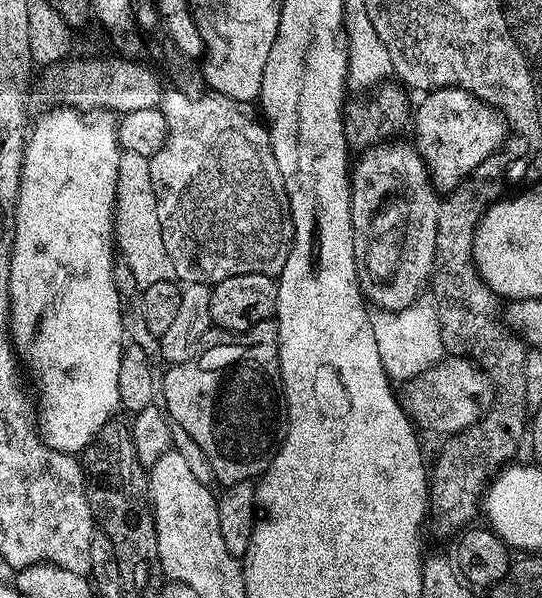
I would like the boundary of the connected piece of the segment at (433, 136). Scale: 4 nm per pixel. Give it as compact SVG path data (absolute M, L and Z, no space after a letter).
M458 87L434 88L423 97L420 105L415 105L414 120L416 116L416 140L414 147L424 159L428 167L428 176L437 193L447 194L456 189L462 181L466 180L471 172L482 162L501 151L506 140L506 125L503 116L488 104L484 104L476 96L471 96L466 90Z

